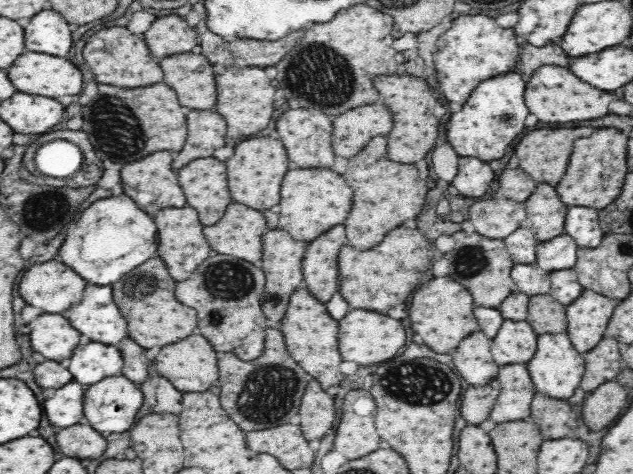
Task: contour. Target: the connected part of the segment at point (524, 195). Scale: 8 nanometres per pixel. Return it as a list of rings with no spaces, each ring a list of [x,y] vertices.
[[[505,166],[501,176],[499,176],[499,188],[495,194],[491,194],[493,199],[509,198],[515,202],[525,202],[531,192],[535,190],[535,180],[531,180],[531,176],[527,176],[527,172],[523,172],[521,168],[513,168],[513,170],[505,170]]]

